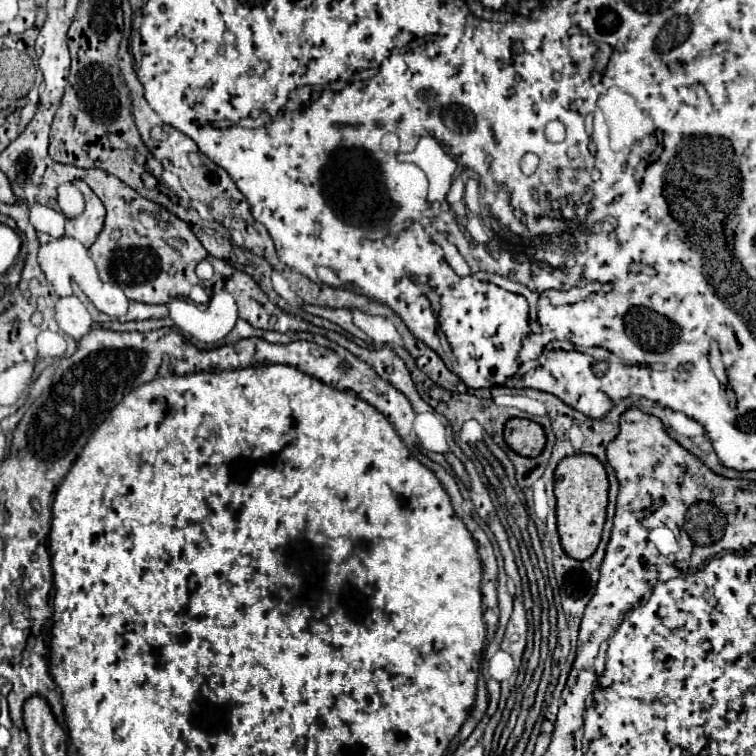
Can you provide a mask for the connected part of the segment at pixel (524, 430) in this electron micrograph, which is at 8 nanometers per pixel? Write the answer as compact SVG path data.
M508 419L504 425L506 445L522 457L538 457L544 449L544 429L530 419Z

